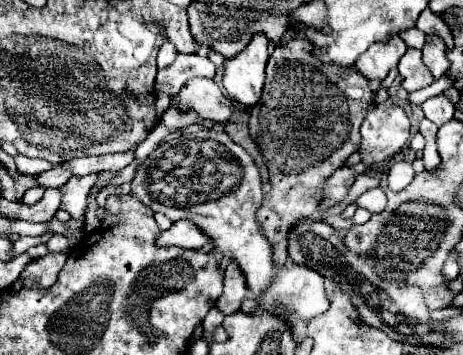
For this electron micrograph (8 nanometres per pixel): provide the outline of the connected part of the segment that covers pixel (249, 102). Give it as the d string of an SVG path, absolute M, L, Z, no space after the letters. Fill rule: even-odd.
M255 35L255 39L237 57L227 59L223 85L233 101L241 107L251 109L263 89L265 65L269 61L269 41L265 35Z

